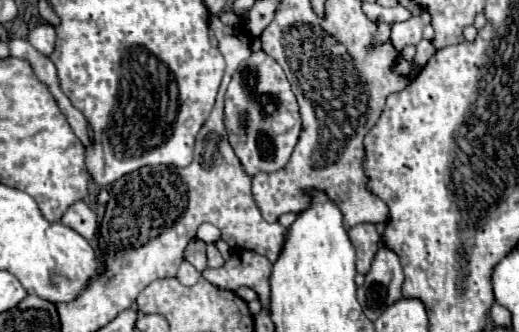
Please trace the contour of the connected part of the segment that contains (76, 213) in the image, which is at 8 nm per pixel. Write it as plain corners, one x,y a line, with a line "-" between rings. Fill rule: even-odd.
74,202
62,216
62,222
66,226
70,226
72,230
76,230
80,236
84,236
86,240
94,238
96,230
98,230
98,222
96,222
96,214
82,202

